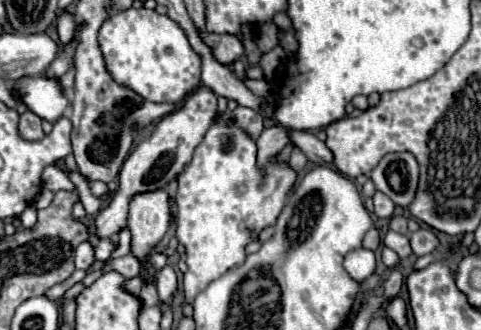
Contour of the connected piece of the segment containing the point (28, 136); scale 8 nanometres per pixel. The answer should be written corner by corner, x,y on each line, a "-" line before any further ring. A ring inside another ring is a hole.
26,111
24,115
20,115
20,125
18,125
20,137
26,141
40,141
44,137
42,131
42,119
36,117
34,113

